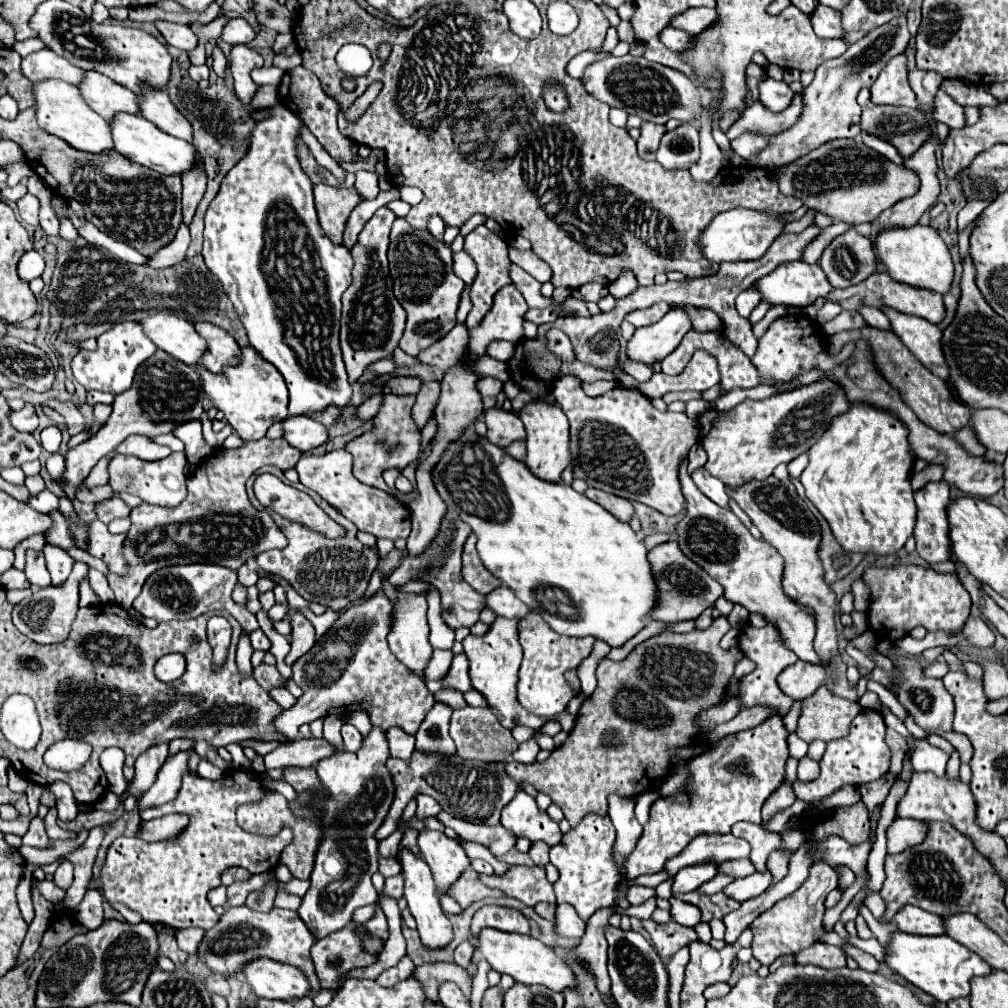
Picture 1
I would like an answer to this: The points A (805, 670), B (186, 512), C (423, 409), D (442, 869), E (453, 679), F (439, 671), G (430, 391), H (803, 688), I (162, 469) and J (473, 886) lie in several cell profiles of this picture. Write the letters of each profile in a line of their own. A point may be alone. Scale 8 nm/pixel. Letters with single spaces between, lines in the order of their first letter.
A H
B
C G
D
E
F
I
J

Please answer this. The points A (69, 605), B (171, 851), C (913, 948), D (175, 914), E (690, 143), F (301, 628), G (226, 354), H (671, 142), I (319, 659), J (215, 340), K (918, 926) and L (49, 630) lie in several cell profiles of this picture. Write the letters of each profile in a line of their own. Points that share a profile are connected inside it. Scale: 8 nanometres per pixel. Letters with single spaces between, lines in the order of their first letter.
A L
B D
C
E H
F
G J
I
K

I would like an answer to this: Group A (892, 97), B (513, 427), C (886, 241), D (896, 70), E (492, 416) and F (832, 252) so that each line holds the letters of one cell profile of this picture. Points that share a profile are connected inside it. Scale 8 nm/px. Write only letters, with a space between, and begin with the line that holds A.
A D
B E
C
F

